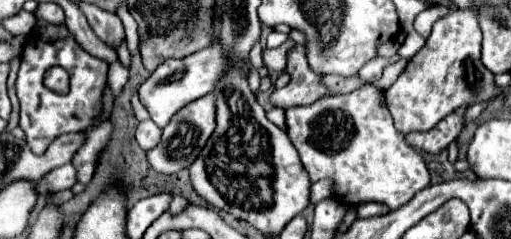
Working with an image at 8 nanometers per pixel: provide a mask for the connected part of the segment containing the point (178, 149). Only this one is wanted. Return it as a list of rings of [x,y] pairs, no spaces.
[[[206,95],[202,99],[196,99],[194,103],[188,103],[164,127],[160,145],[154,147],[152,151],[148,151],[148,161],[150,161],[152,169],[158,173],[164,173],[164,175],[172,175],[184,167],[190,167],[194,163],[194,159],[198,157],[198,153],[202,151],[202,147],[206,145],[206,141],[210,139],[210,135],[214,133],[214,129],[216,129],[216,95]]]

